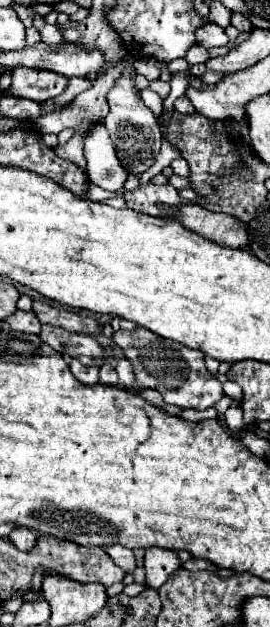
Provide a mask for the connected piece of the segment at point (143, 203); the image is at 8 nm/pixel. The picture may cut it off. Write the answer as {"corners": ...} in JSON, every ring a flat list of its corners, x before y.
{"corners":[[145,185,145,187,137,187,135,191,129,191,123,195,127,201,127,207,139,213,147,213,153,217,161,217,161,219,175,219,179,221,183,227,195,231,201,237,207,237,209,241,215,241,219,245,231,247,231,249,247,249,249,245,249,233,247,233,247,225,241,223,239,219,235,219,233,215,227,213,213,213,193,201,187,201,179,195,179,191,173,185,165,185,165,187,155,187,155,185]]}

